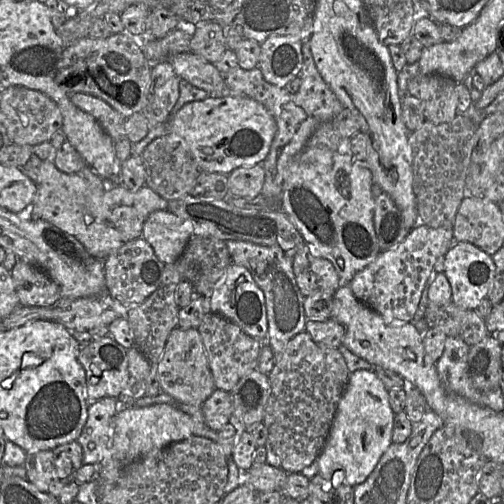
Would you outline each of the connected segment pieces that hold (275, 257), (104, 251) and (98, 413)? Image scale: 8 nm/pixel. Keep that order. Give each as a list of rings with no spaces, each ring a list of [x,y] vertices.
[[[230,240],[225,242],[232,263],[245,267],[251,273],[255,283],[264,293],[268,331],[263,344],[265,343],[269,345],[269,347],[272,349],[276,362],[277,358],[280,358],[280,356],[283,354],[290,339],[305,330],[305,324],[307,321],[303,305],[305,296],[300,292],[295,280],[293,273],[293,258],[286,256],[279,248],[261,246],[239,240]]]
[[[50,160],[39,166],[38,190],[32,204],[31,220],[42,219],[77,238],[88,253],[106,259],[112,252],[137,238],[143,238],[143,228],[148,216],[158,210],[168,210],[168,201],[146,185],[131,192],[119,185],[108,185],[105,191],[93,190],[80,174],[66,174]]]
[[[105,397],[88,407],[87,422],[76,440],[83,450],[83,465],[96,465],[110,447],[112,425],[119,410],[117,398]]]

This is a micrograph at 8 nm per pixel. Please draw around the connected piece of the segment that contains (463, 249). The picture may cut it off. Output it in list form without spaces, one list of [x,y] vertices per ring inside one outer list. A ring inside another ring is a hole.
[[[455,242],[445,254],[444,272],[452,291],[451,303],[465,310],[475,310],[488,293],[497,274],[492,256],[468,242]]]

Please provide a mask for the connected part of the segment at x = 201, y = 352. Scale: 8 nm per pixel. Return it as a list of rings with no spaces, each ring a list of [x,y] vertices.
[[[180,327],[173,329],[157,369],[163,393],[181,403],[201,407],[216,389],[202,338],[197,329],[181,329]]]

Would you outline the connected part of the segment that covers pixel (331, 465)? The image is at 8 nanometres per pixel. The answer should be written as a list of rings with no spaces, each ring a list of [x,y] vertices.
[[[356,370],[349,375],[338,402],[328,437],[318,458],[318,474],[325,480],[354,487],[364,482],[392,444],[393,413],[388,390],[374,370]]]

